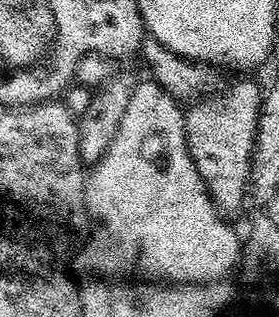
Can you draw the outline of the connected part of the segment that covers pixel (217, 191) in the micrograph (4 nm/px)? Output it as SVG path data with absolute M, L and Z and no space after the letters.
M232 81L221 93L215 93L200 97L184 109L184 126L188 132L188 148L213 200L221 210L236 213L244 205L244 196L247 198L250 193L262 89L252 81Z

